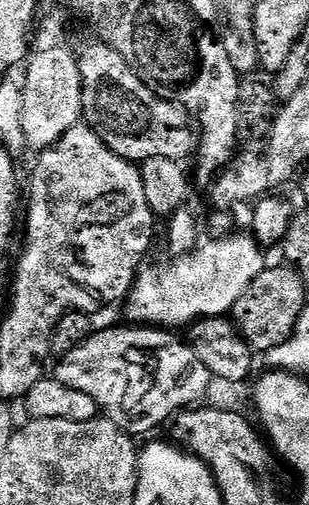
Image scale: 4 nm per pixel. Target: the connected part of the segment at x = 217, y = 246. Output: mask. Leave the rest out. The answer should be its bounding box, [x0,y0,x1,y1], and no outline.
[123,234,266,329]

